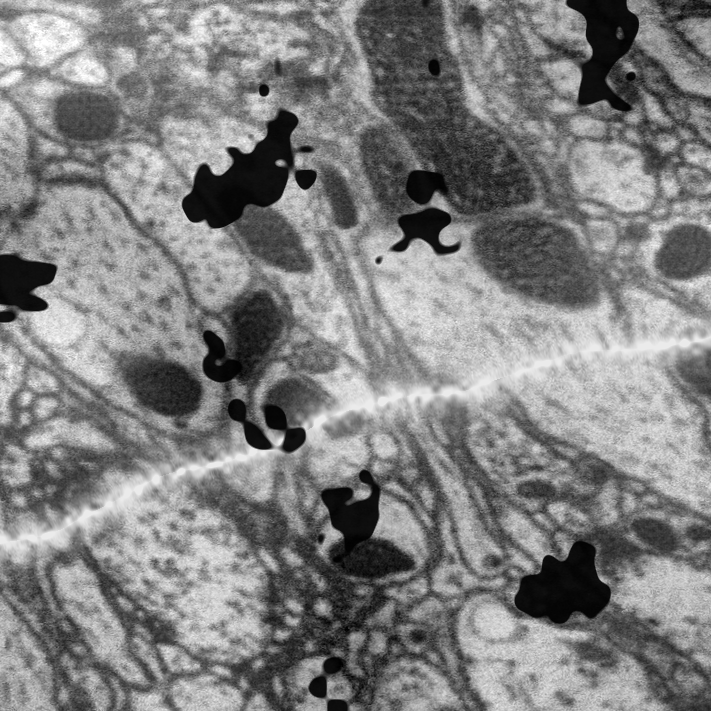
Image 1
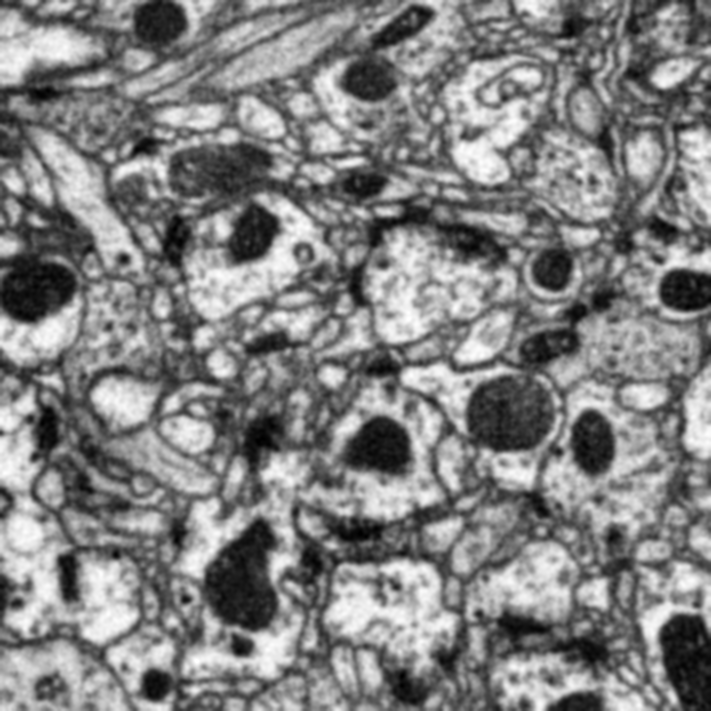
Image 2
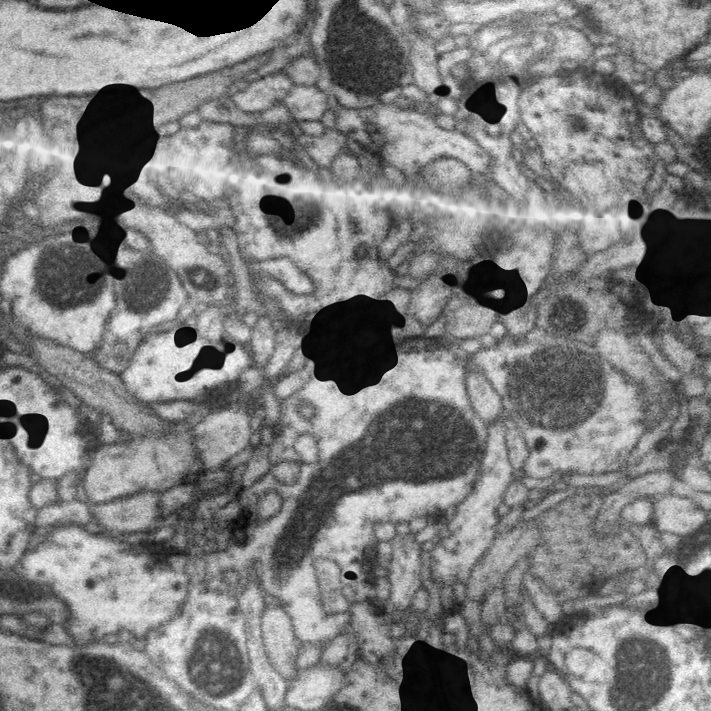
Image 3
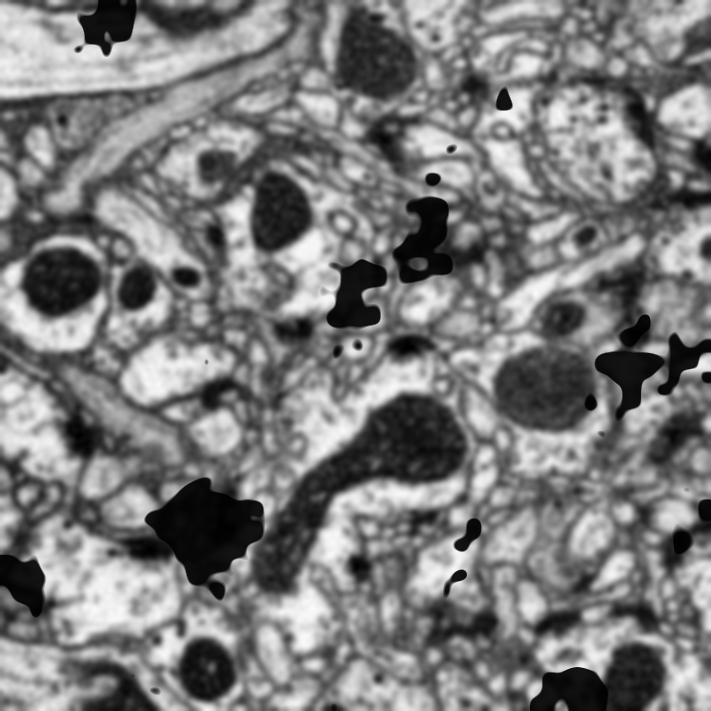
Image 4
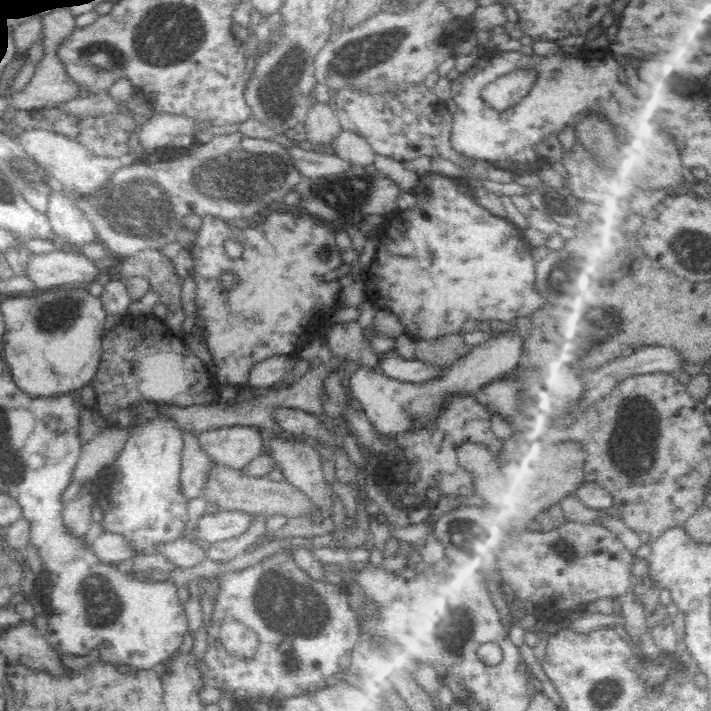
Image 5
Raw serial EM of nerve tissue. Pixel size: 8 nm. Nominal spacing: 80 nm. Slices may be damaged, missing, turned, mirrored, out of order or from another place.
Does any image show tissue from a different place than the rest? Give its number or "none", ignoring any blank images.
1

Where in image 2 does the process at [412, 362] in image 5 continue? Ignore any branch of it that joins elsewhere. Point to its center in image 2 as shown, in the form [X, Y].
[513, 414]

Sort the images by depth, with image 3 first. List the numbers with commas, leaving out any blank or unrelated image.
3, 4, 2, 5

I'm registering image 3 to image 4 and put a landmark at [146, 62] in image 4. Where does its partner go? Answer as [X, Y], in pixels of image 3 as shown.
[137, 61]

